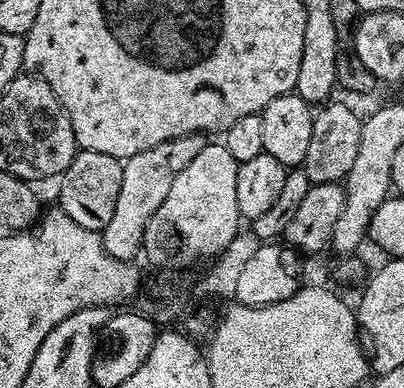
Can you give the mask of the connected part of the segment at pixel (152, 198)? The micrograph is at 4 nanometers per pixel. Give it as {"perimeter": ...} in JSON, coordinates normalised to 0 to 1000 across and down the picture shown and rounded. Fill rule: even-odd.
{"perimeter":[[[478,343],[401,363],[401,374],[381,374],[381,384],[351,384],[351,394],[332,394],[332,405],[304,412],[302,490],[292,495],[282,552],[252,601],[257,639],[277,662],[327,673],[339,665],[337,655],[349,655],[371,559],[381,559],[381,549],[391,549],[391,528],[411,518],[441,446],[450,446],[450,436],[460,436],[460,425],[470,425],[490,394],[500,394],[507,374],[507,351]]]}

